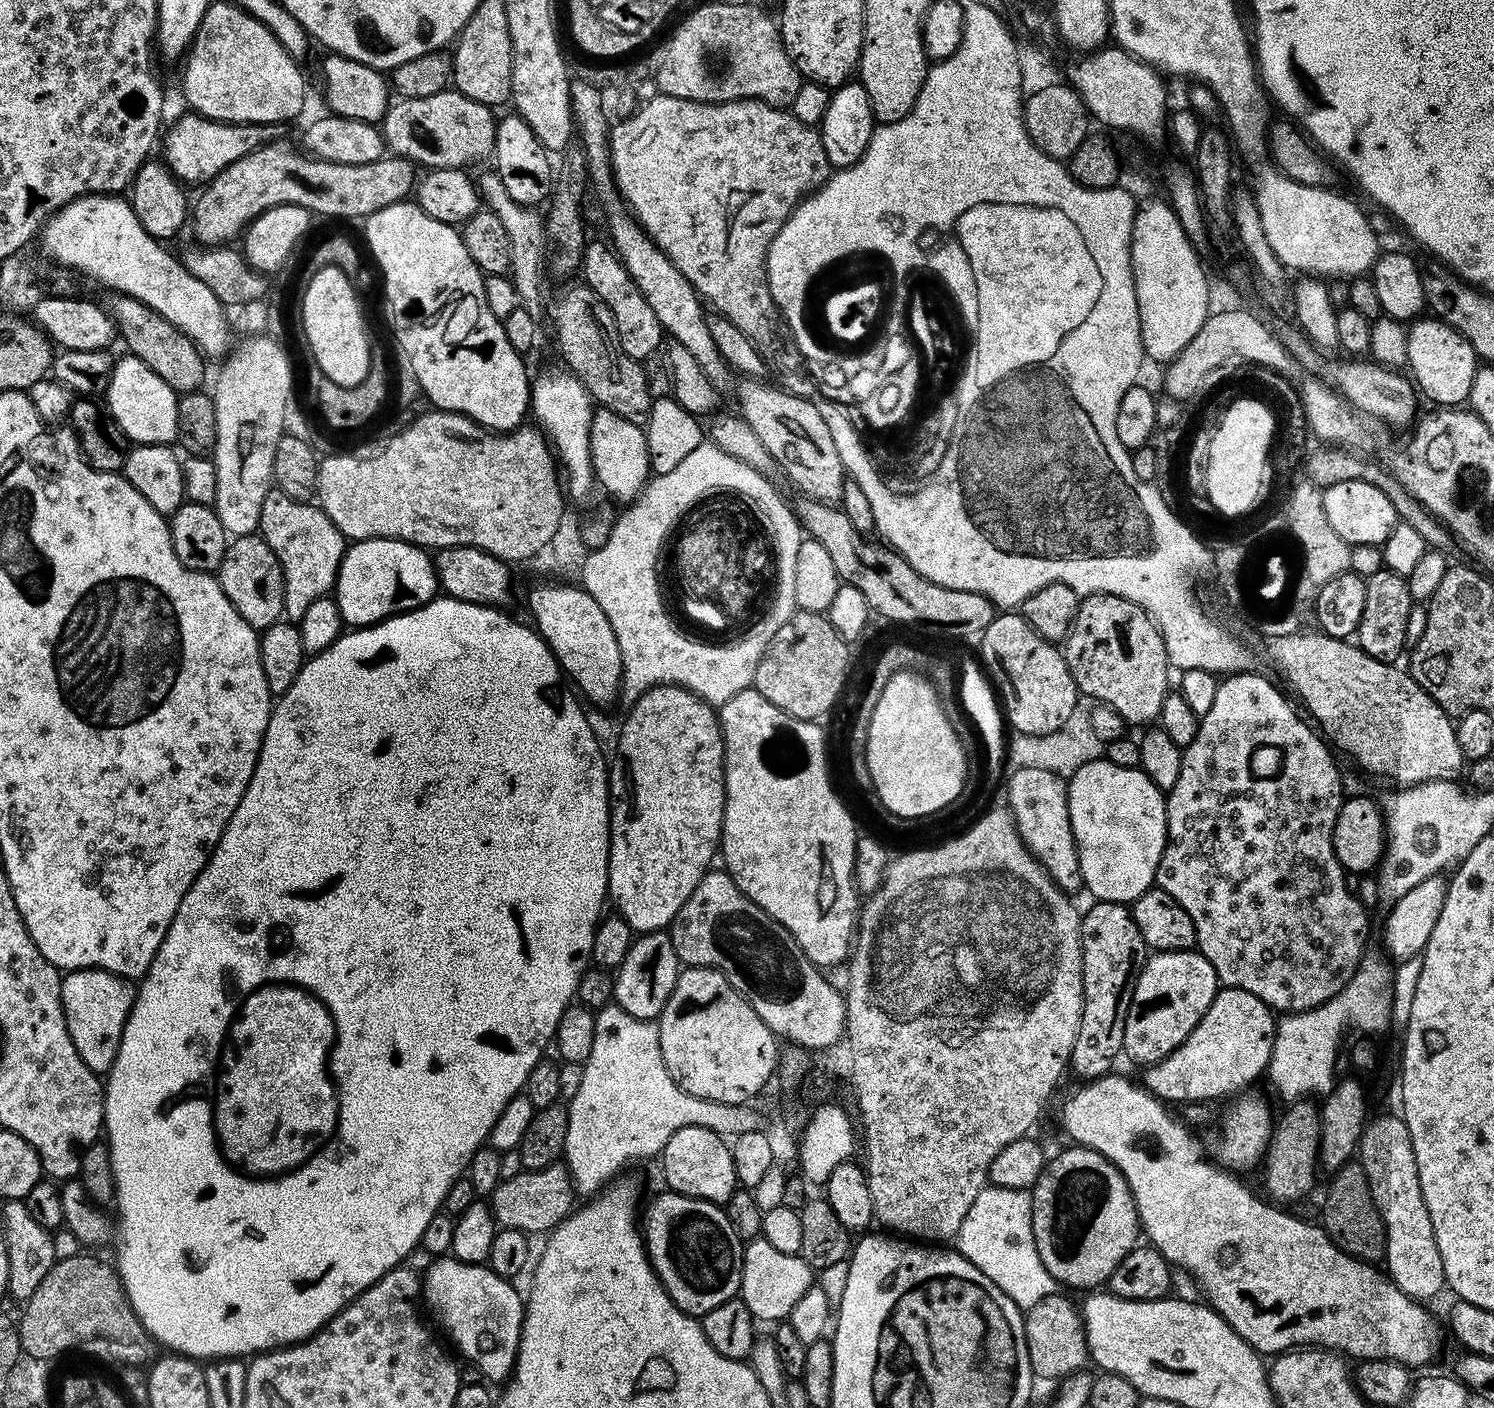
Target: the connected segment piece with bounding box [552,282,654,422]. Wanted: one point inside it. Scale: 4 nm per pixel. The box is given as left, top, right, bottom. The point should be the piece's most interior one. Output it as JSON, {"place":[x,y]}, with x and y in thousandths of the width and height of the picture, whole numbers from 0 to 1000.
{"place":[392,238]}

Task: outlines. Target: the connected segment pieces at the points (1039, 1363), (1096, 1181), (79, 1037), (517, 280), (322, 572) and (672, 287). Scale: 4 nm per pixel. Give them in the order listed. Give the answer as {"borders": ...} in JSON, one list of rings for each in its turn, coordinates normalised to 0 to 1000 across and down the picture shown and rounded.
{"borders":[[[[712,919],[697,922],[697,925],[687,930],[685,932],[685,947],[691,978],[710,982],[729,968],[728,951],[726,947],[724,930],[721,927],[720,929]]],[[[715,814],[713,818],[710,818],[707,822],[702,823],[699,826],[697,834],[693,837],[693,840],[691,842],[689,846],[691,847],[691,873],[692,874],[692,882],[695,885],[695,893],[697,893],[697,899],[700,899],[700,902],[703,902],[703,905],[706,908],[707,913],[715,915],[726,915],[725,916],[734,916],[737,913],[741,913],[743,905],[746,905],[746,902],[748,902],[748,896],[751,896],[751,893],[754,893],[754,891],[756,891],[758,886],[761,886],[762,881],[764,880],[764,873],[763,871],[763,863],[760,859],[760,854],[758,850],[758,846],[751,833],[744,827],[740,821],[735,820],[731,815],[724,815],[722,814]]],[[[52,688],[41,695],[40,708],[44,723],[44,732],[47,732],[47,737],[50,740],[50,746],[52,746],[52,751],[55,751],[55,754],[58,754],[62,761],[71,763],[76,757],[86,721],[91,711],[91,702],[92,700],[89,697],[77,693],[76,691],[68,688]]],[[[327,121],[324,126],[321,126],[320,136],[323,144],[331,152],[339,163],[341,169],[341,198],[347,206],[349,214],[353,217],[359,217],[364,207],[364,195],[365,195],[365,177],[367,175],[367,167],[365,165],[365,154],[360,152],[358,147],[348,146],[341,141],[341,136],[336,131],[336,126],[331,121]]],[[[187,348],[179,350],[175,357],[173,380],[183,391],[190,408],[190,438],[199,442],[213,425],[224,418],[225,408],[230,396],[232,381],[224,374],[217,362],[209,357],[195,355]]],[[[386,55],[383,57],[384,91],[387,94],[387,99],[391,102],[392,112],[394,113],[393,127],[396,133],[397,131],[400,138],[402,138],[401,144],[403,146],[403,153],[406,159],[407,156],[408,166],[406,167],[408,168],[408,173],[419,189],[422,197],[427,203],[427,206],[430,206],[430,212],[432,212],[435,220],[438,220],[438,224],[445,237],[450,241],[456,243],[459,249],[462,249],[463,253],[467,256],[467,260],[470,260],[470,266],[475,268],[475,274],[478,274],[479,278],[489,279],[491,276],[491,267],[487,258],[483,254],[483,251],[481,251],[481,246],[478,246],[478,239],[475,238],[474,224],[473,221],[471,222],[472,217],[470,215],[469,210],[456,195],[456,192],[451,189],[448,183],[428,161],[428,156],[419,147],[418,143],[412,142],[414,136],[411,133],[411,117],[408,110],[408,88],[407,91],[407,82],[404,80],[404,70],[405,69],[403,65],[394,60],[392,58]]]]}

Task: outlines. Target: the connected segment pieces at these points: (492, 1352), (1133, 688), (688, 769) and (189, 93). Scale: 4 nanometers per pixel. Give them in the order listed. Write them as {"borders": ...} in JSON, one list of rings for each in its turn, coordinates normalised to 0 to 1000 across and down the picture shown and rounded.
{"borders":[[[[292,893],[282,906],[282,923],[286,925],[288,931],[292,934],[293,940],[297,942],[303,955],[311,963],[314,969],[319,969],[323,973],[325,981],[337,982],[342,978],[345,971],[345,962],[348,955],[348,948],[351,941],[351,928],[349,918],[345,915],[342,908],[334,906],[324,898],[313,898],[305,893]]],[[[740,420],[725,424],[711,462],[714,474],[724,494],[726,495],[728,494],[736,499],[743,500],[751,507],[753,513],[756,515],[766,513],[768,515],[776,509],[778,499],[783,491],[782,487],[783,472],[780,455],[766,432],[756,428],[756,425],[742,423]]],[[[441,486],[432,493],[430,493],[420,504],[420,509],[415,517],[415,529],[412,538],[409,538],[407,549],[407,639],[414,651],[423,659],[424,663],[444,662],[456,646],[459,638],[465,635],[465,629],[477,616],[477,610],[480,610],[482,602],[482,590],[485,583],[485,522],[482,518],[482,509],[477,501],[473,500],[461,489],[454,489],[453,486]]],[[[140,2],[139,9],[135,13],[134,21],[124,37],[123,45],[123,71],[127,74],[129,80],[137,82],[139,85],[147,85],[151,88],[189,88],[192,89],[203,77],[203,54],[201,52],[199,40],[195,40],[186,30],[186,27],[173,13],[170,13],[163,6],[158,5],[157,2]]]]}

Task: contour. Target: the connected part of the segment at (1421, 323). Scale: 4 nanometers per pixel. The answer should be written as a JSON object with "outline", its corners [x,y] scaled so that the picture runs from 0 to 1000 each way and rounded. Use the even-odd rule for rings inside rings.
{"outline":[[[950,226],[942,233],[942,258],[942,261],[945,261],[944,263],[944,269],[946,271],[947,275],[950,276],[952,281],[956,284],[959,284],[961,288],[977,288],[982,285],[984,277],[987,274],[987,268],[988,268],[988,262],[989,261],[989,254],[988,250],[984,246],[984,243],[981,243],[981,240],[979,240],[979,237],[976,237],[971,233],[970,230],[967,230],[965,227],[961,226]]]}

